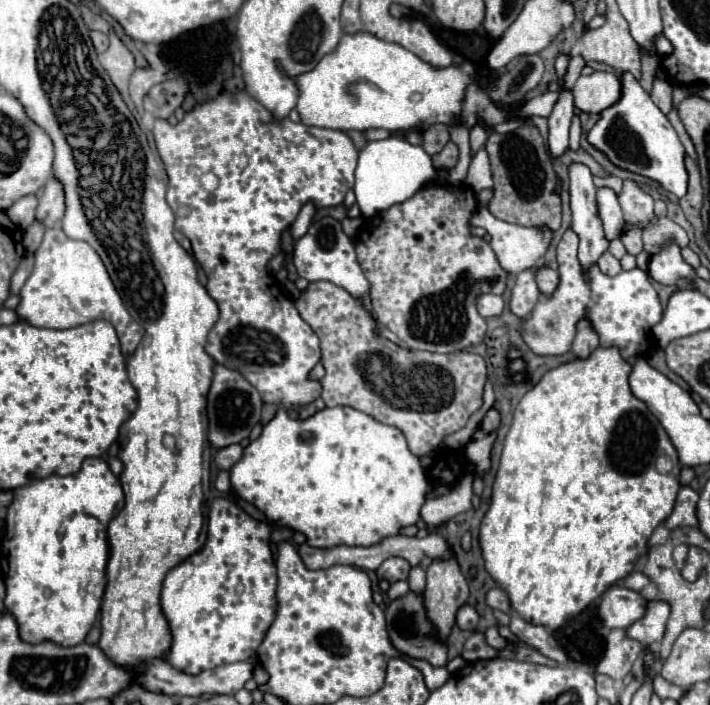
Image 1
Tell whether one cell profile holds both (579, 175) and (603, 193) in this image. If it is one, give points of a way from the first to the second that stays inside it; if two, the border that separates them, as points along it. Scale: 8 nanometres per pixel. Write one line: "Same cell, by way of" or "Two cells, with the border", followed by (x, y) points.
Two cells, with the border (597, 187), (596, 206), (598, 216), (602, 221), (604, 236), (606, 237), (606, 240), (609, 240), (609, 242)

